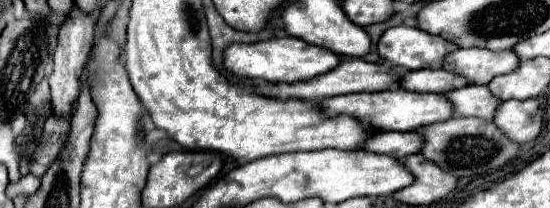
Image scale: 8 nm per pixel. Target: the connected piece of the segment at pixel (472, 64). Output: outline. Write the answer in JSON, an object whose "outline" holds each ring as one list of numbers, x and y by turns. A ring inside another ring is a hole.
{"outline":[[457,48,443,58,441,68,467,78,469,84,487,84,495,76,515,70,517,64,519,58,511,50,491,52,485,48]]}

